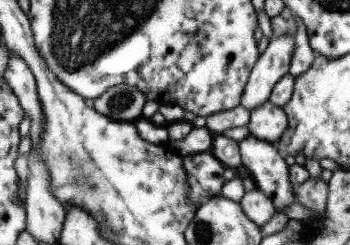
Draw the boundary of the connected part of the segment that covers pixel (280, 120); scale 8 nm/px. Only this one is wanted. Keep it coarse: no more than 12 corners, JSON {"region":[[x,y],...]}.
{"region":[[268,101],[249,112],[250,136],[276,145],[286,130],[283,109]]}

